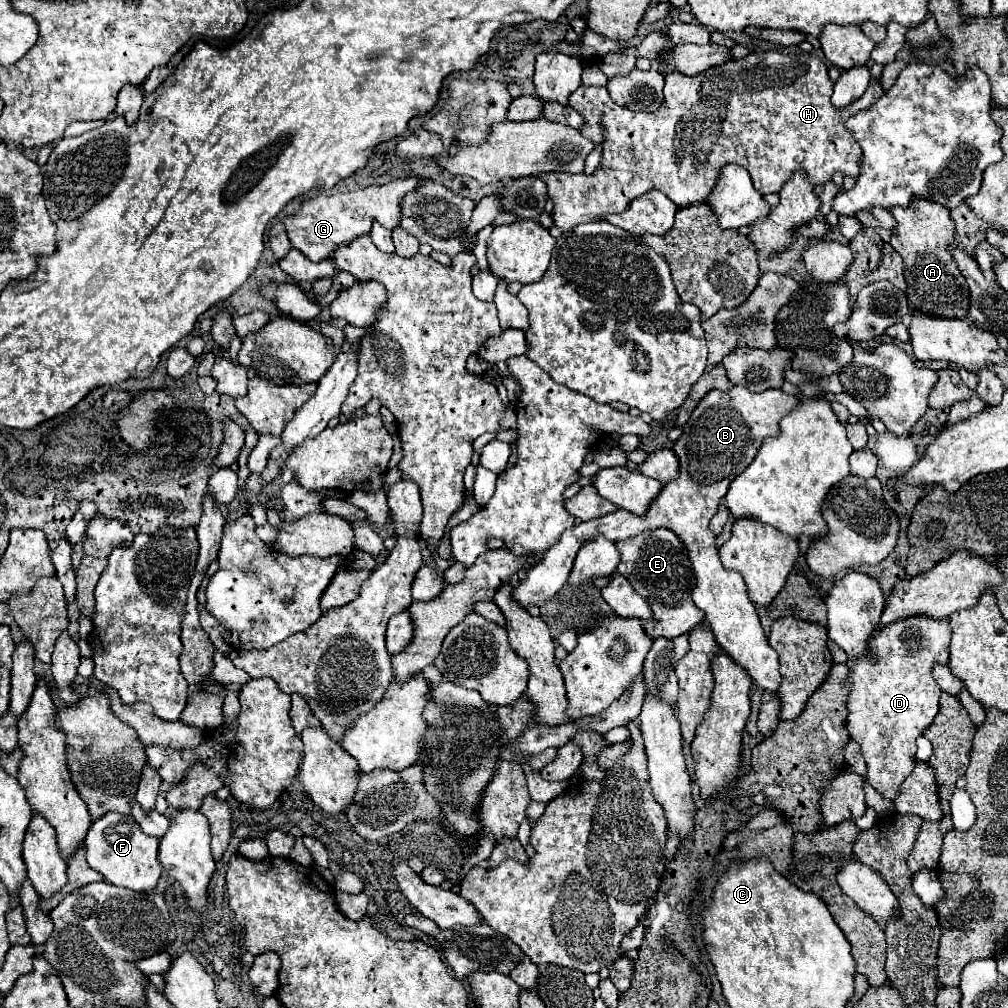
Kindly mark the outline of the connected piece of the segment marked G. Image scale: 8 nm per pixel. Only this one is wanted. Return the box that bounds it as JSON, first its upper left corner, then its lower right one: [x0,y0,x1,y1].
[283,176,419,262]

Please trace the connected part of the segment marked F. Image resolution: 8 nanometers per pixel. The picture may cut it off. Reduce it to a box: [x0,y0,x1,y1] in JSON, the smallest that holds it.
[85,812,161,892]

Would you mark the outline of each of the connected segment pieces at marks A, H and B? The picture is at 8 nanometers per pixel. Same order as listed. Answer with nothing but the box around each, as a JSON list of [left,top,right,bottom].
[[889,198,967,318],[539,50,883,232],[513,386,797,692]]

